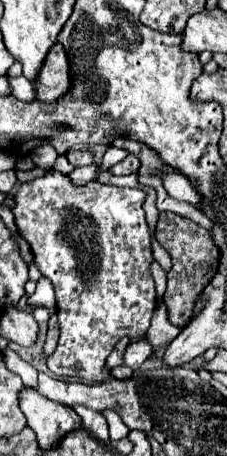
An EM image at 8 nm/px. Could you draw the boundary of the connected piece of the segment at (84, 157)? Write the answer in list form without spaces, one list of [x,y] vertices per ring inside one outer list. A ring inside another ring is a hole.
[[[70,150],[68,152],[68,160],[74,164],[74,166],[86,166],[86,164],[92,164],[92,154],[88,150]]]

